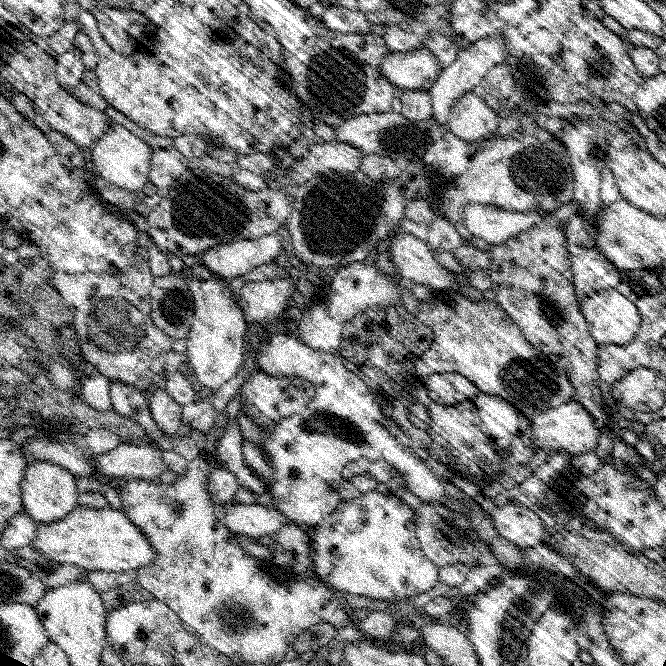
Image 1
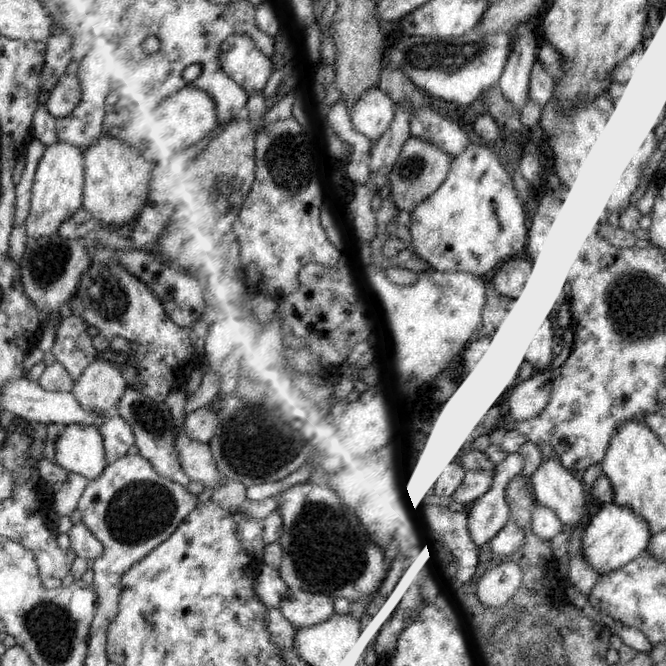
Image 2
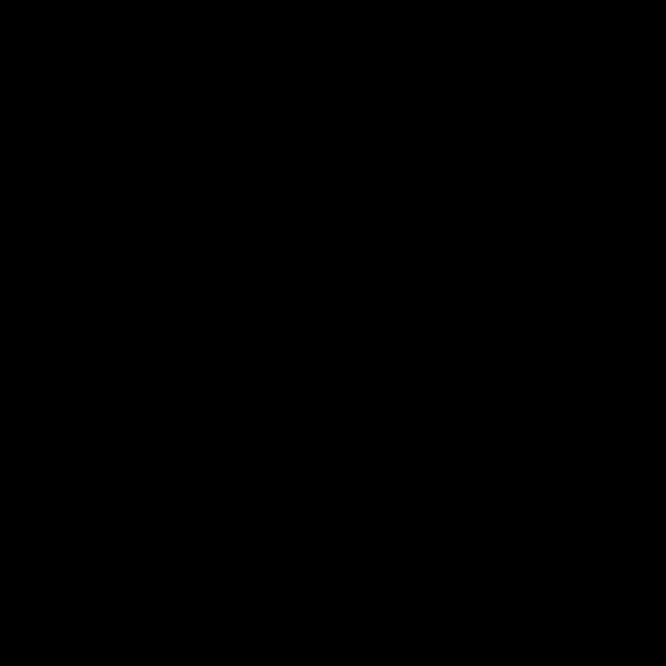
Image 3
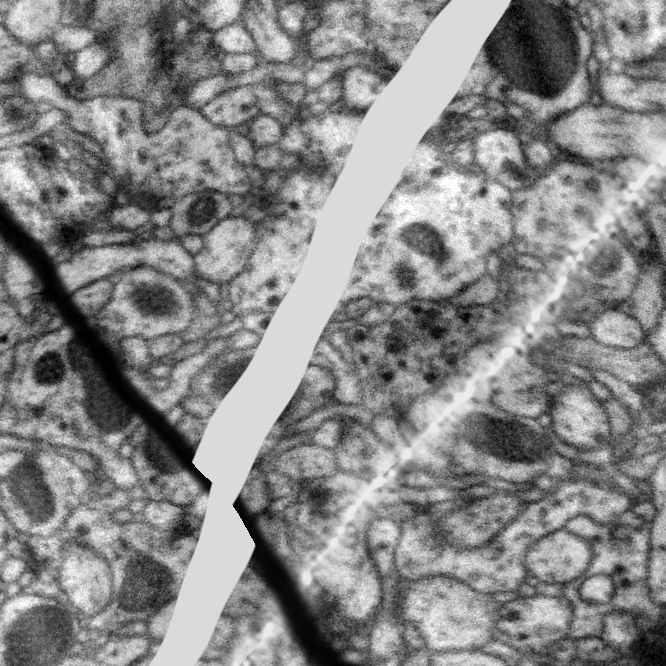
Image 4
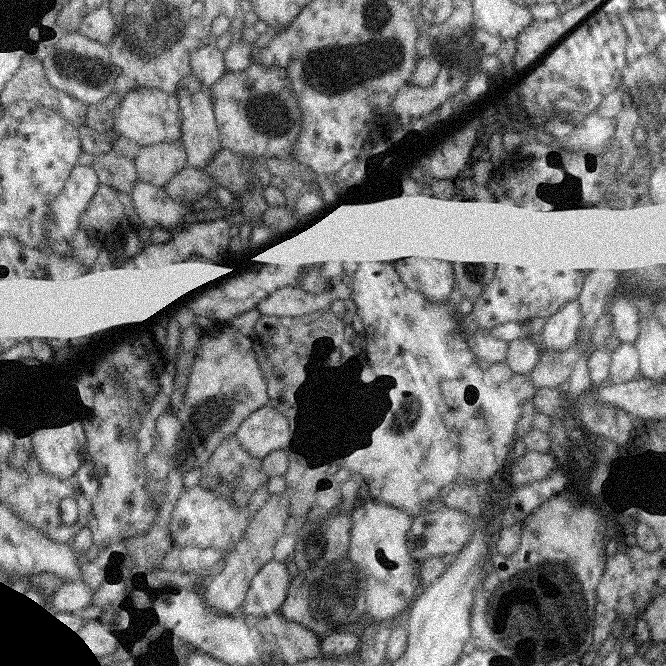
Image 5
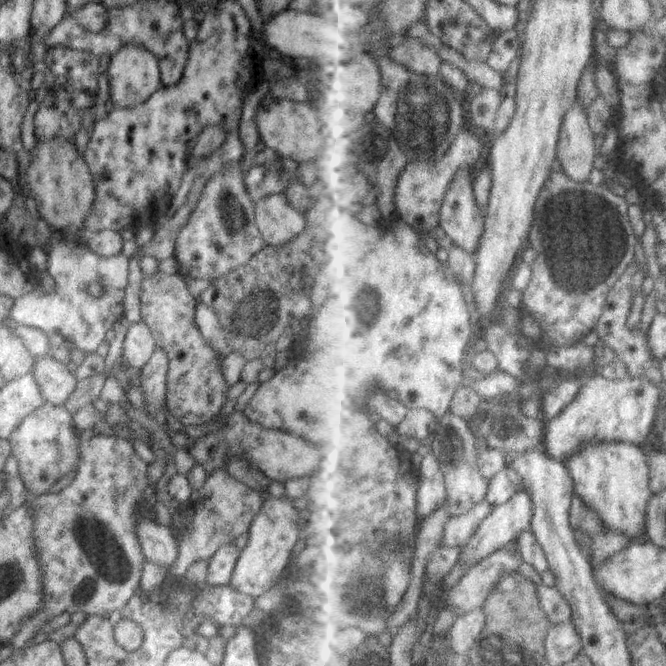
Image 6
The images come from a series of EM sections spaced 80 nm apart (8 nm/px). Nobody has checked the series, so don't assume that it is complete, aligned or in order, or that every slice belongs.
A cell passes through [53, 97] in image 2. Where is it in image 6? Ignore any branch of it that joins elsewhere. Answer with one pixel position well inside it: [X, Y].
[13, 22]

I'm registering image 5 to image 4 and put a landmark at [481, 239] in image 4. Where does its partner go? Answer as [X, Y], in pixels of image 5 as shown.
[379, 475]

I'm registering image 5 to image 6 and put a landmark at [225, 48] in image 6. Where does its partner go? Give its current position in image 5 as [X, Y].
[123, 546]

